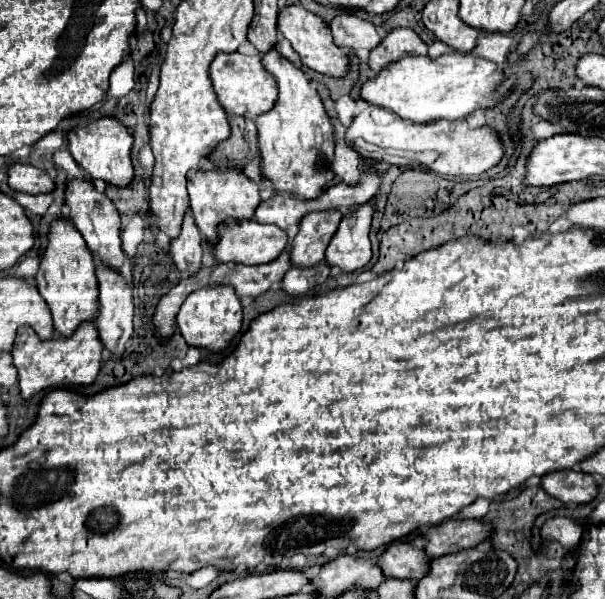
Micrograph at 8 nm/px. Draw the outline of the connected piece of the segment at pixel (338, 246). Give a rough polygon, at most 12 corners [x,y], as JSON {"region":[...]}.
{"region":[[371,202],[347,212],[325,262],[345,272],[371,260]]}

